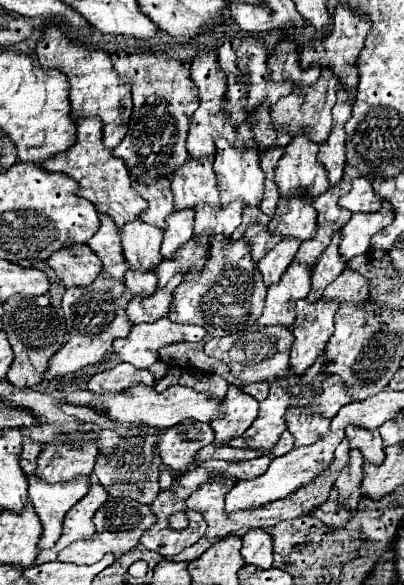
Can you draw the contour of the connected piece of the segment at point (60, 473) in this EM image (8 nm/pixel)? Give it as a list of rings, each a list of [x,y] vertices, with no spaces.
[[[85,437],[77,449],[69,449],[63,443],[45,445],[37,457],[35,477],[45,483],[67,483],[77,477],[89,477],[95,465],[95,457],[97,445],[91,437]]]

